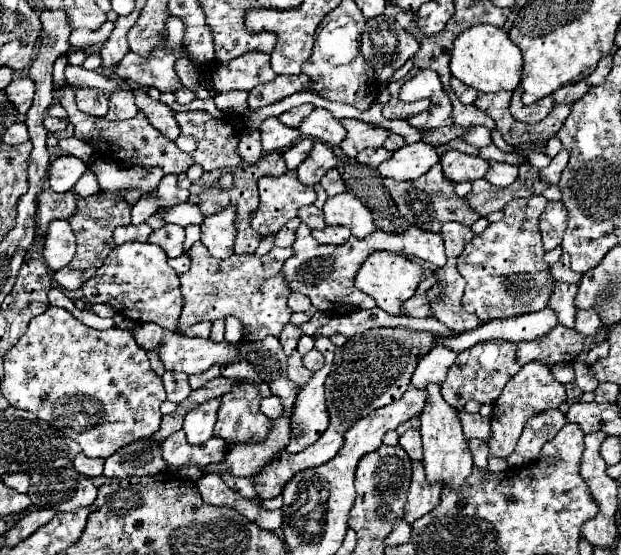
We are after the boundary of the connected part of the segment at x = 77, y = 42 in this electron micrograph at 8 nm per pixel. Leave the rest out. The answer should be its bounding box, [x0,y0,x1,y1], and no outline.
[70,22,114,50]

